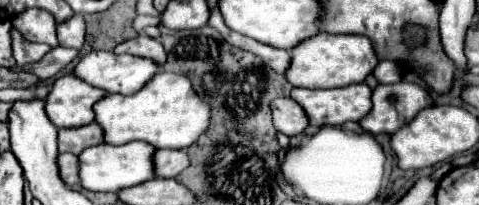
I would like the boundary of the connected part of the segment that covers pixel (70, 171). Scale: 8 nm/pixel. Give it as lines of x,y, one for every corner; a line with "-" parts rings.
61,153
59,159
57,159
57,165
59,165
61,179
65,179
65,183
69,187
79,183
79,177
77,177
77,155
73,155
73,153

